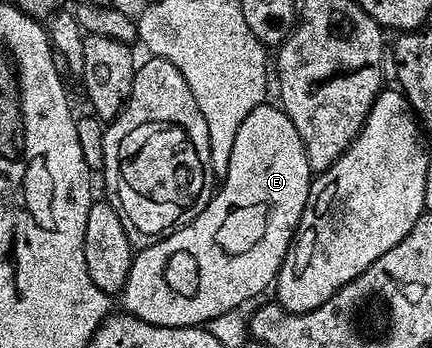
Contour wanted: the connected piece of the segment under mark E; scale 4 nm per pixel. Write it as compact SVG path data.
M264 105L253 109L253 113L249 113L249 117L245 117L245 121L241 121L241 129L237 129L237 137L233 141L233 153L229 153L229 169L226 175L222 176L220 185L212 194L211 200L205 205L205 209L201 209L201 213L197 213L197 217L193 217L193 221L189 221L189 225L185 225L181 229L177 229L167 239L160 239L157 243L157 252L159 251L159 299L135 299L129 307L130 314L135 315L141 321L152 323L153 325L161 325L162 327L197 327L204 325L211 318L217 318L223 313L230 311L238 311L243 307L242 303L247 303L250 299L258 300L262 291L270 292L272 290L275 278L279 276L281 265L285 261L285 253L291 244L291 238L295 235L295 230L299 224L301 213L305 209L305 201L309 197L309 189L313 172L307 154L305 153L305 145L301 141L301 133L297 133L297 125L293 125L293 121L289 121L289 117L283 111L282 106Z

